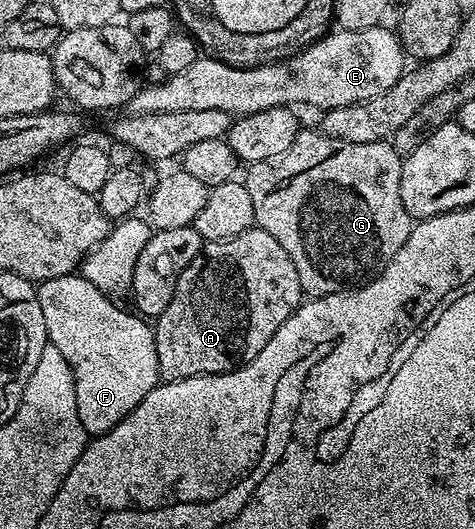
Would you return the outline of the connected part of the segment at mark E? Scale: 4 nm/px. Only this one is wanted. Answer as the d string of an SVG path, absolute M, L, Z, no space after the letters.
M386 28L330 31L322 40L306 46L285 61L273 61L271 65L258 65L255 69L233 69L223 61L202 55L185 71L147 84L147 89L146 86L139 88L128 102L128 109L131 113L224 111L245 115L277 105L311 105L317 111L348 107L348 103L360 103L388 91L407 68L408 57L397 32Z

